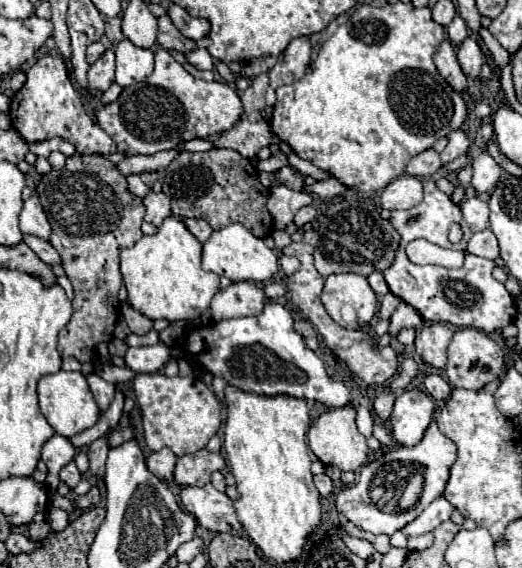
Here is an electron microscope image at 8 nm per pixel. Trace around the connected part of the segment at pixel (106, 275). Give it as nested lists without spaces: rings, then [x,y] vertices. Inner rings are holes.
[[[98,153],[68,157],[64,169],[42,175],[36,191],[52,225],[50,243],[60,253],[76,295],[72,301],[74,315],[60,331],[58,351],[62,357],[76,357],[80,363],[94,361],[96,345],[110,341],[120,313],[116,297],[122,287],[120,251],[142,237],[140,225],[146,207],[140,197],[128,191],[126,177],[116,163]]]

